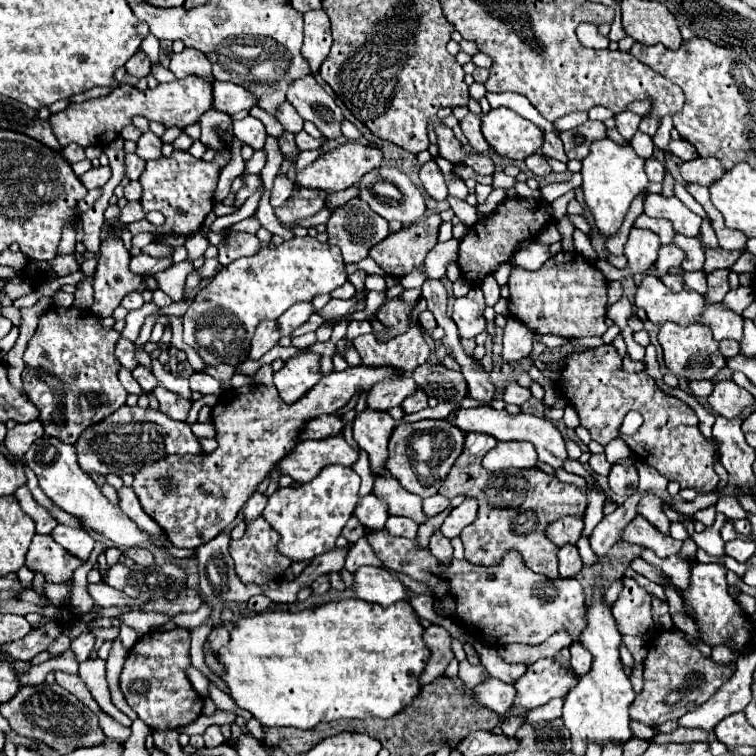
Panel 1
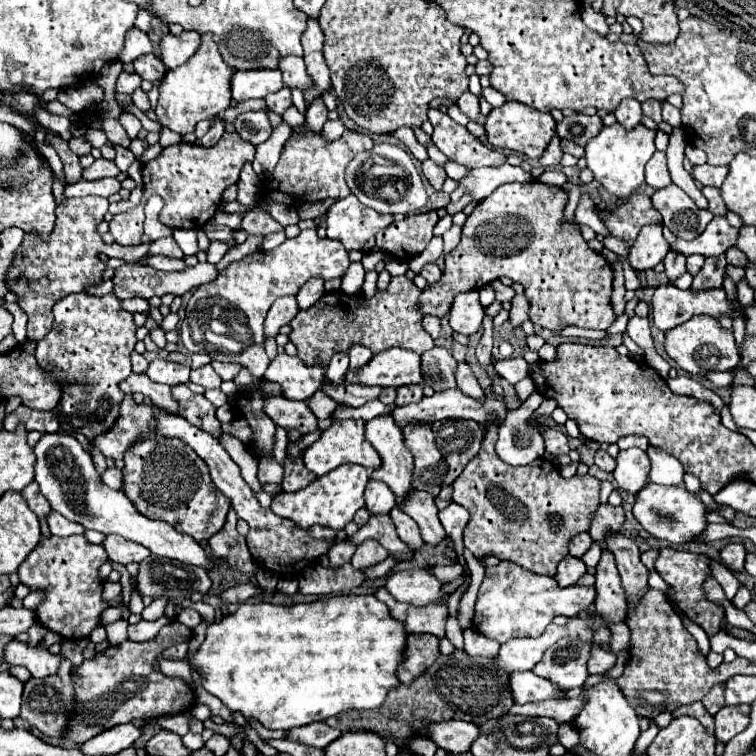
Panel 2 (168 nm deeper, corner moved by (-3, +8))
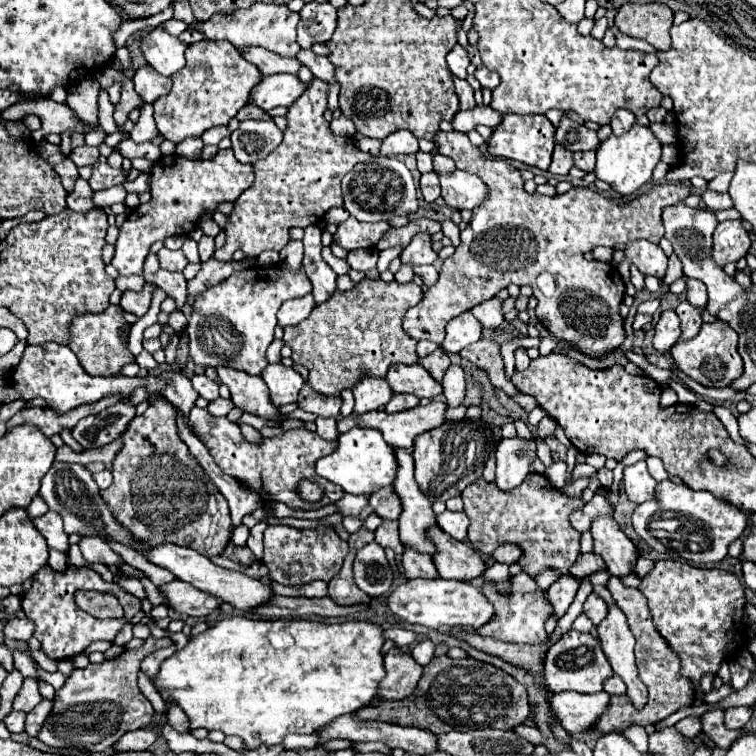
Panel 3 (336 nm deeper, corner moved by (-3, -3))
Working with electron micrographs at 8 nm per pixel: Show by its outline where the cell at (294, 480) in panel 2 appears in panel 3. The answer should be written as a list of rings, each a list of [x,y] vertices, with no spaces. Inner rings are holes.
[[[196,405],[190,409],[188,421],[190,421],[190,427],[196,431],[198,439],[208,447],[216,465],[226,475],[232,475],[246,487],[262,493],[264,501],[282,501],[290,509],[320,509],[320,507],[334,503],[344,493],[340,487],[334,487],[334,483],[314,475],[314,463],[320,457],[328,455],[336,447],[336,441],[324,441],[308,429],[290,429],[290,431],[282,433],[280,437],[262,439],[260,445],[252,445],[252,443],[244,441],[240,427],[236,423],[228,421],[228,417],[214,417],[206,409],[200,409]],[[304,479],[316,483],[324,489],[324,495],[320,501],[308,503],[300,497],[298,485]]]

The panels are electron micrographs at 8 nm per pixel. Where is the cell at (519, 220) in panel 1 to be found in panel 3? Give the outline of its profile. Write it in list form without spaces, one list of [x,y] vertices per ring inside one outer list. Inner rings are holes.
[[[438,131],[434,135],[434,145],[438,147],[438,153],[450,157],[456,163],[456,167],[460,167],[468,173],[474,173],[484,183],[488,183],[490,193],[488,193],[486,201],[472,211],[474,213],[472,221],[460,233],[460,245],[456,247],[456,253],[444,261],[444,267],[440,271],[440,279],[436,281],[436,285],[432,285],[424,293],[424,299],[418,305],[414,305],[412,309],[406,311],[404,331],[414,339],[430,339],[440,345],[444,341],[444,329],[450,319],[454,319],[456,315],[460,315],[464,311],[470,311],[474,305],[478,305],[486,299],[492,299],[502,289],[502,283],[516,283],[518,287],[522,287],[522,285],[532,287],[534,297],[538,299],[536,317],[554,337],[578,345],[584,353],[588,353],[592,357],[600,357],[606,351],[618,349],[626,339],[624,319],[618,313],[618,307],[624,297],[624,283],[622,283],[618,271],[614,271],[614,267],[610,267],[610,263],[586,261],[584,253],[586,253],[586,249],[590,251],[598,246],[626,245],[634,239],[648,239],[652,243],[658,243],[664,237],[664,225],[660,219],[662,207],[682,201],[686,195],[690,195],[690,189],[674,185],[674,183],[664,183],[664,185],[656,185],[650,191],[642,193],[640,197],[636,197],[628,203],[620,203],[620,205],[610,201],[608,197],[600,195],[598,191],[584,189],[584,187],[574,187],[572,191],[562,193],[562,195],[554,195],[554,197],[546,197],[546,195],[538,195],[538,193],[530,195],[524,191],[524,183],[522,183],[518,169],[514,169],[512,165],[508,165],[500,159],[484,157],[482,151],[470,143],[466,133]]]

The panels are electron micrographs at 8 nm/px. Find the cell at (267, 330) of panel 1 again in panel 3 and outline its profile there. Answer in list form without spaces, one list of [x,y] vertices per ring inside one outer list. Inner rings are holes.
[[[312,293],[304,295],[304,297],[298,297],[298,299],[292,299],[292,301],[286,301],[278,311],[278,325],[280,327],[298,325],[300,321],[304,321],[310,315],[312,309],[314,309]]]

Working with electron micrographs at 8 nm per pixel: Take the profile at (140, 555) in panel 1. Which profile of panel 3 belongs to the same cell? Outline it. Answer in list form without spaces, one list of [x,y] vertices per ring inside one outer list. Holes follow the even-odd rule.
[[[82,537],[82,541],[78,543],[80,545],[80,551],[84,555],[86,561],[92,561],[92,563],[104,563],[106,567],[122,567],[124,561],[118,553],[114,553],[110,549],[110,545],[104,541],[104,539],[98,539],[98,537]]]

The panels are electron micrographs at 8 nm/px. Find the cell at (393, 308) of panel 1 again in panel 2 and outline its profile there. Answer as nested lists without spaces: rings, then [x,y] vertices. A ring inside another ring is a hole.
[[[394,276],[388,288],[376,290],[372,298],[364,298],[362,294],[350,296],[344,292],[326,292],[314,306],[300,310],[290,322],[290,342],[298,348],[298,356],[304,364],[316,364],[322,360],[324,368],[328,368],[332,354],[348,354],[354,344],[368,346],[374,354],[392,346],[422,354],[434,348],[434,340],[422,328],[422,314],[418,312],[420,294],[422,290],[416,288],[416,284],[406,276]]]

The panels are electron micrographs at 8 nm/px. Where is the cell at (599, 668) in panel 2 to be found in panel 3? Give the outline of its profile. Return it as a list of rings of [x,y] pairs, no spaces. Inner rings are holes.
[[[612,675],[604,681],[604,691],[610,693],[610,695],[620,695],[620,693],[626,691],[626,685],[618,679],[618,675]]]

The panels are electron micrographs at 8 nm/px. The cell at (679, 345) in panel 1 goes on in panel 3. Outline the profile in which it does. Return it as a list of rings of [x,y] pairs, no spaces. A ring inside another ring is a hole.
[[[724,321],[704,323],[694,339],[676,343],[670,349],[670,355],[676,363],[676,369],[692,377],[694,381],[706,387],[728,387],[730,381],[742,375],[742,357],[738,353],[738,335]]]

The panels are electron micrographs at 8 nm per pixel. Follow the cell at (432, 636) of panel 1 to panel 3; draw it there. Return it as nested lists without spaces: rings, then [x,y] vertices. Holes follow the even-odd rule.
[[[392,647],[384,657],[386,667],[386,679],[382,681],[382,687],[378,689],[378,699],[402,699],[408,697],[420,677],[422,677],[422,665],[414,661],[414,657],[400,647]]]

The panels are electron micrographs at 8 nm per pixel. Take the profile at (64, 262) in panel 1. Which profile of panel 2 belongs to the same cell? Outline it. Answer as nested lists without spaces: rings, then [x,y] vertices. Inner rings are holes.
[[[100,196],[86,198],[70,198],[66,204],[56,206],[56,224],[50,240],[38,240],[34,232],[26,232],[22,244],[12,256],[12,264],[6,270],[6,288],[8,292],[18,296],[20,308],[28,314],[28,340],[42,340],[54,322],[52,306],[72,294],[86,292],[90,286],[98,286],[104,282],[104,262],[100,254],[108,258],[138,258],[138,248],[122,248],[104,244],[98,234],[98,224],[104,220],[108,212],[108,200]]]

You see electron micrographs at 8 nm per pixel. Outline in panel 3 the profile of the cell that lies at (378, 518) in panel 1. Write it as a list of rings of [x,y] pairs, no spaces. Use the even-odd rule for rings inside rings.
[[[382,487],[374,495],[370,495],[370,505],[374,513],[382,519],[398,519],[402,505],[398,503],[398,495],[394,495],[392,487]]]

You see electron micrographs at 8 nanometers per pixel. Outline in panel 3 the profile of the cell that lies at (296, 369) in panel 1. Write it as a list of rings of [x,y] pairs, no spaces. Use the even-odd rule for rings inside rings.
[[[282,363],[268,365],[262,371],[262,379],[268,385],[270,399],[276,407],[296,403],[302,387],[304,387],[302,375],[296,373],[292,367],[284,367]]]

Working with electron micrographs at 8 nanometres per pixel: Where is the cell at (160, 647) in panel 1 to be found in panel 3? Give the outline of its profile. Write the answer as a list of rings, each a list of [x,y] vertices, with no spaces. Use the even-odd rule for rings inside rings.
[[[126,649],[120,657],[98,665],[90,663],[86,669],[74,669],[64,687],[56,691],[54,709],[38,739],[50,747],[76,747],[90,753],[104,753],[124,733],[148,727],[154,719],[154,707],[138,689],[138,671],[136,649]]]

